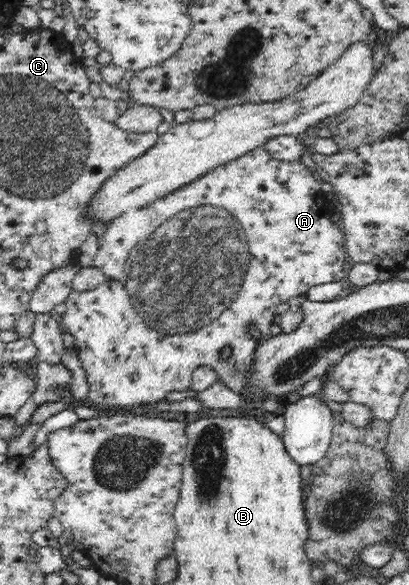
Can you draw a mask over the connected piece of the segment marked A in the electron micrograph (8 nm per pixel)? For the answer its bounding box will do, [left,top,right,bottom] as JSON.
[58,146,350,413]

